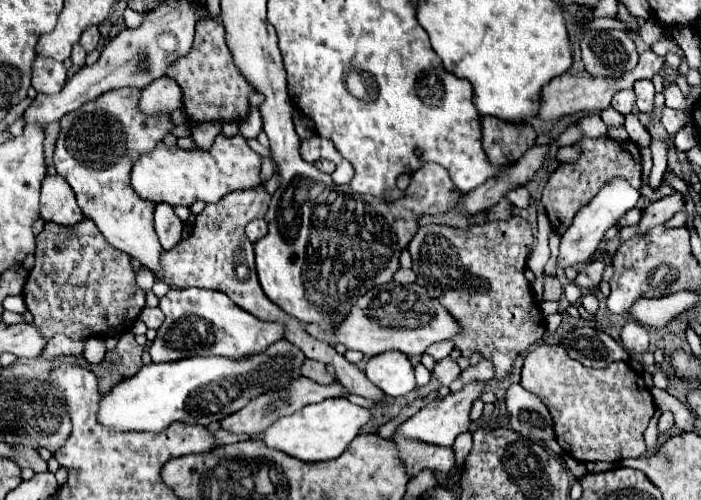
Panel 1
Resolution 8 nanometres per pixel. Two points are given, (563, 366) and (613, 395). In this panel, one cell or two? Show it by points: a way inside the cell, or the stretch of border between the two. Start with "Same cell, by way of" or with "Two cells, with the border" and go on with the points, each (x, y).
Same cell, by way of (585, 387)

